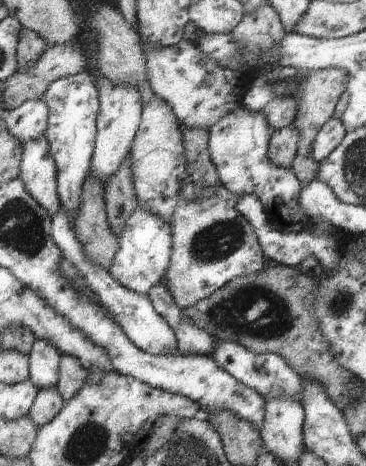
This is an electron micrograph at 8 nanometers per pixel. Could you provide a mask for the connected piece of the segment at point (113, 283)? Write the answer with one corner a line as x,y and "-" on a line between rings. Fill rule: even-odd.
61,208
52,218
52,237
65,257
81,274
85,284
96,294
101,306
107,309
123,332
143,351
152,355
169,355
178,346
173,329
159,316
147,295
142,295
119,284
109,271
91,262
75,234
69,215

